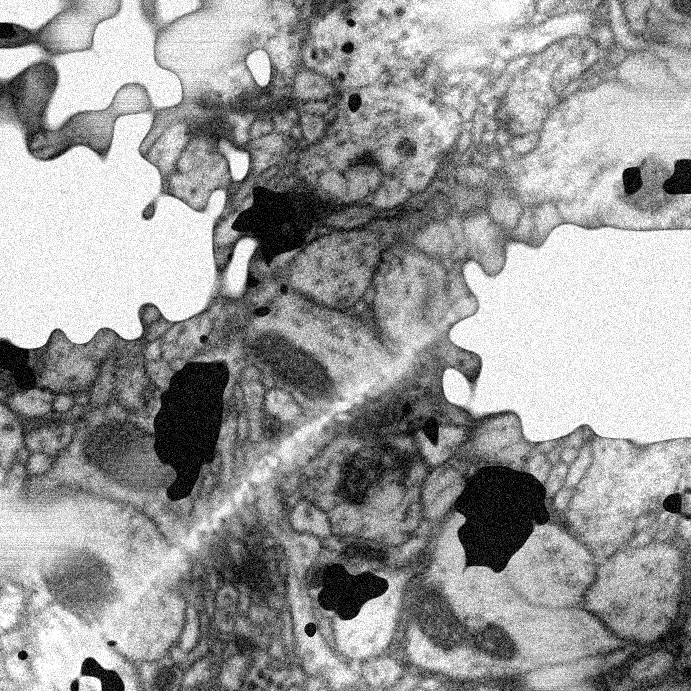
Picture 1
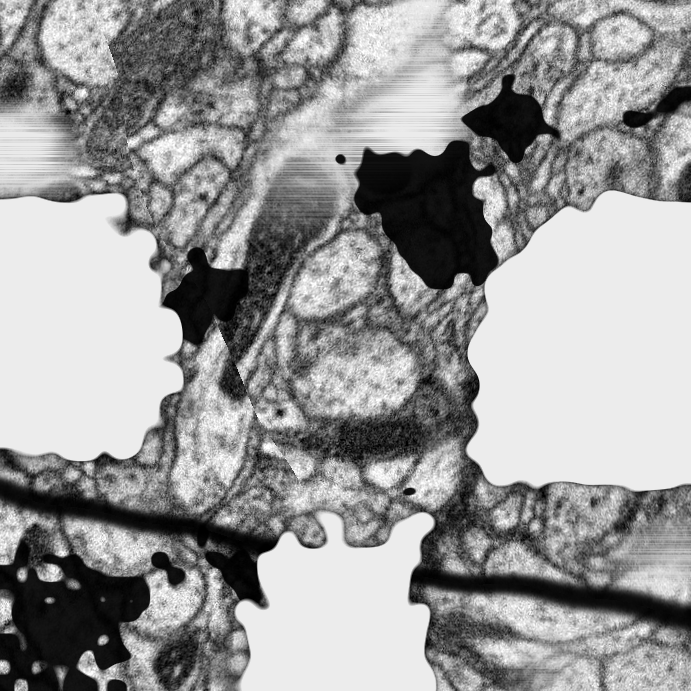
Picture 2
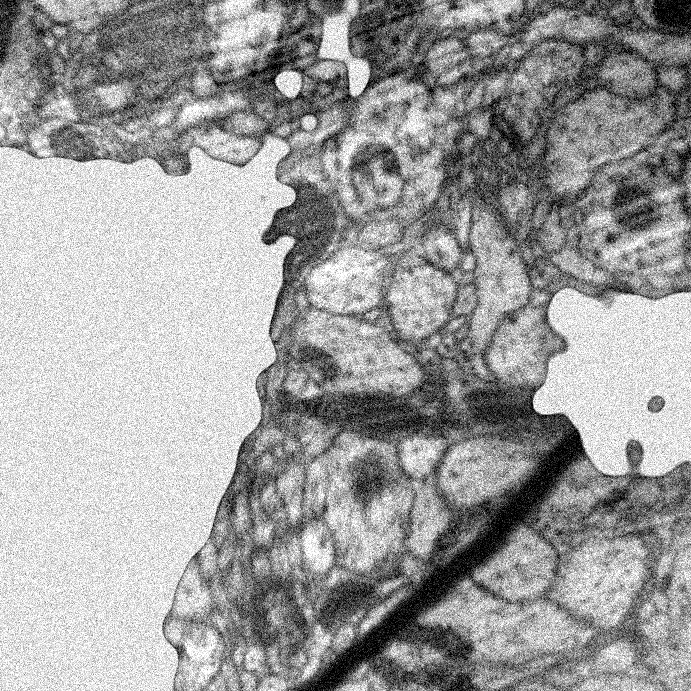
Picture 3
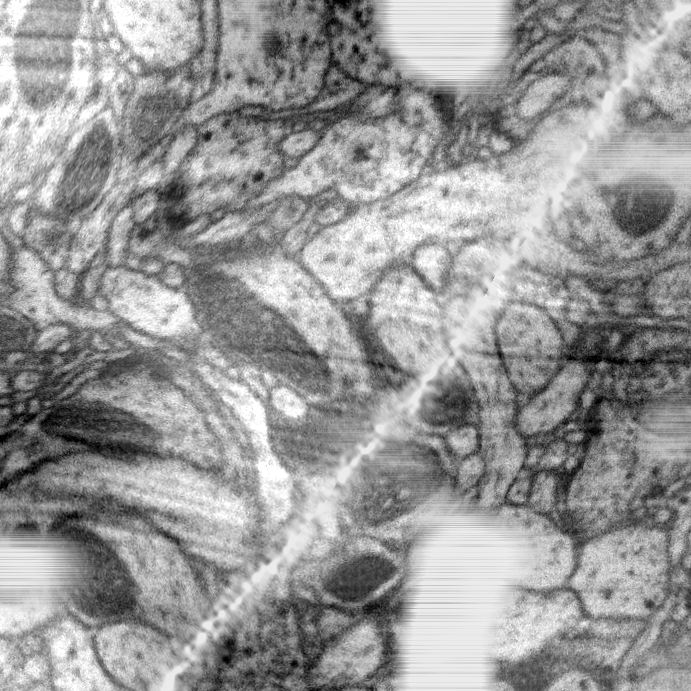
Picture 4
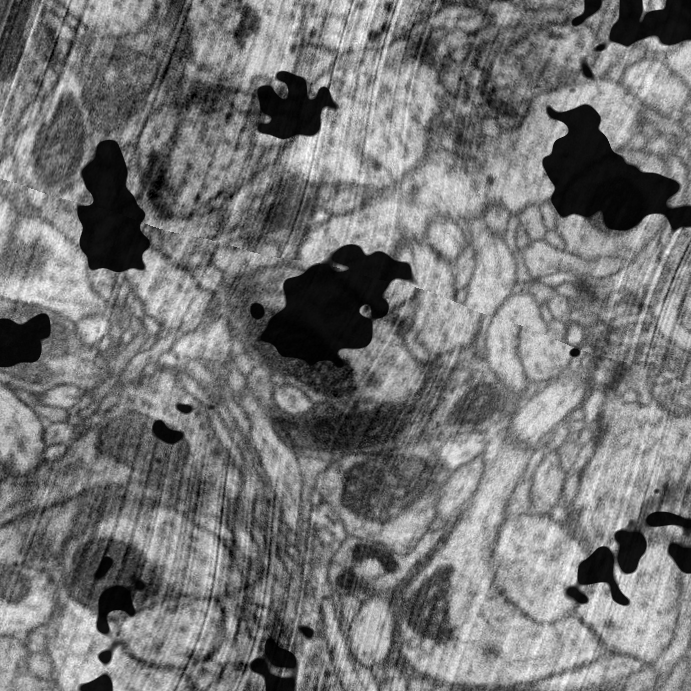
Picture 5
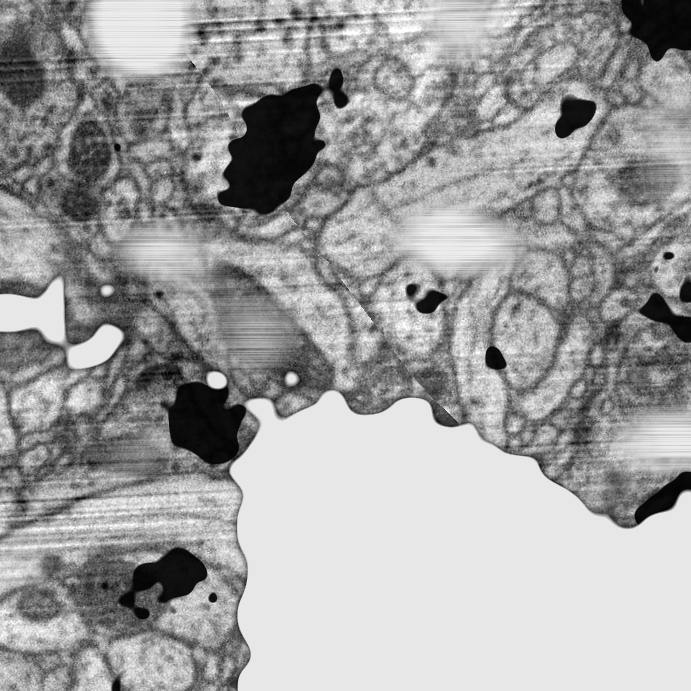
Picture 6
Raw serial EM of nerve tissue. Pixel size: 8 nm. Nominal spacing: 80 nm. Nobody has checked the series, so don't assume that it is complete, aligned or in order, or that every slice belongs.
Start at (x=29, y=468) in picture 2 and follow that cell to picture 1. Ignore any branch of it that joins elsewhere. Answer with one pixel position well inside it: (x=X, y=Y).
(x=35, y=404)

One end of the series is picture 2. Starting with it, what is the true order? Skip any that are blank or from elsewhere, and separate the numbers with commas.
2, 3, 1, 5, 4, 6

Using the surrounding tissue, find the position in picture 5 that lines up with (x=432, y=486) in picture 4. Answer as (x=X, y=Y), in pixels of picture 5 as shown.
(x=428, y=491)

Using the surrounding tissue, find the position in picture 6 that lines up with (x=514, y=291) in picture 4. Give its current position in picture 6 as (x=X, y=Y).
(x=515, y=280)

